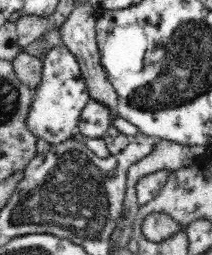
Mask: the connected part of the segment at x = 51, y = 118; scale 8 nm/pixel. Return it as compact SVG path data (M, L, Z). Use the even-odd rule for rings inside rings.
M66 45L52 48L42 60L42 82L33 91L32 106L25 125L38 139L43 138L51 145L60 144L71 138L72 132L77 129L82 110L86 107L86 84L76 56Z

